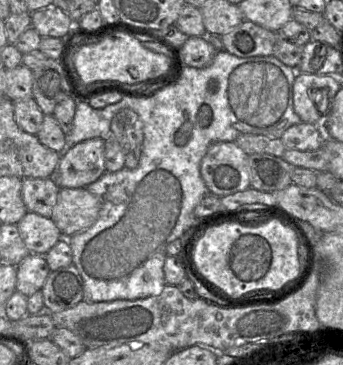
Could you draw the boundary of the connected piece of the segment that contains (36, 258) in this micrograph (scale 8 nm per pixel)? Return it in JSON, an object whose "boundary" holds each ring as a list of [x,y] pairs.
{"boundary":[[[31,253],[20,265],[20,292],[33,296],[44,291],[52,272],[47,254]]]}

